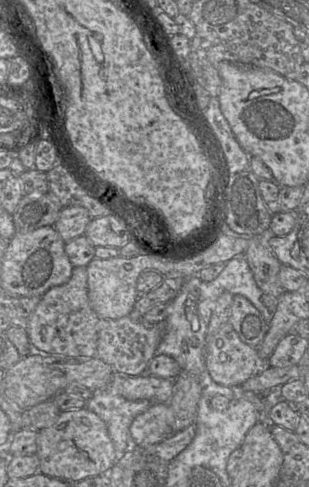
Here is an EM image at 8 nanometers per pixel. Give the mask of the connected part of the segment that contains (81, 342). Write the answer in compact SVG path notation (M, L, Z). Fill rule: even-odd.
M74 267L66 283L50 288L40 297L25 331L31 347L45 354L92 358L96 356L99 319L88 300L86 269Z

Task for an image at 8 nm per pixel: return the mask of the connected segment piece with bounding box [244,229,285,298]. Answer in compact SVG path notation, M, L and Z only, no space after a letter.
M270 230L249 239L244 253L257 286L265 293L279 298L285 289L279 280L281 263L269 246L269 238L274 237Z

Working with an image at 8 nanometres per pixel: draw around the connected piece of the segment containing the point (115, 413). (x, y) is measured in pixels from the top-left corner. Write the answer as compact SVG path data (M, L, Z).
M105 387L94 391L92 398L85 402L84 408L94 412L104 421L119 458L136 447L130 434L130 425L135 417L145 412L150 405L151 402L147 400L127 400Z

